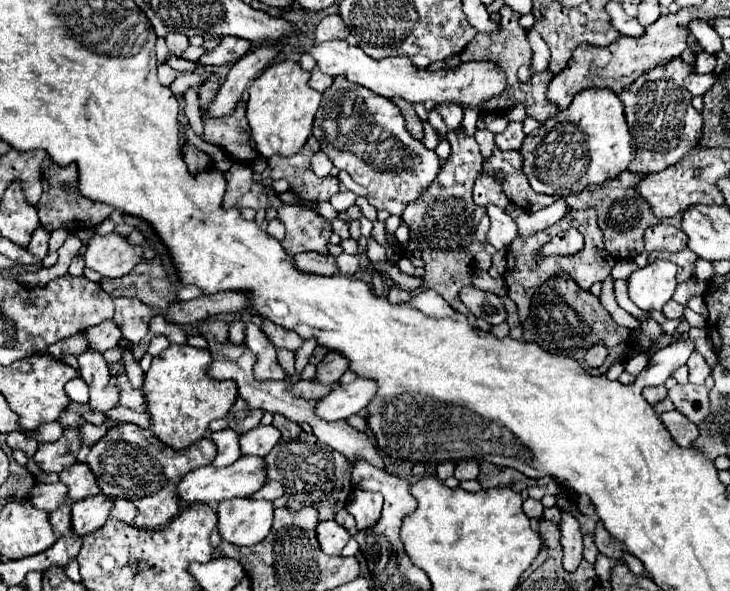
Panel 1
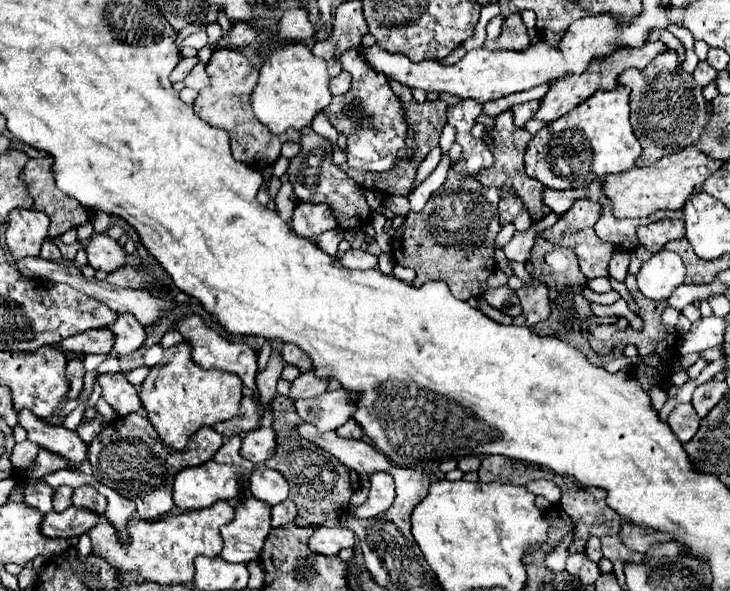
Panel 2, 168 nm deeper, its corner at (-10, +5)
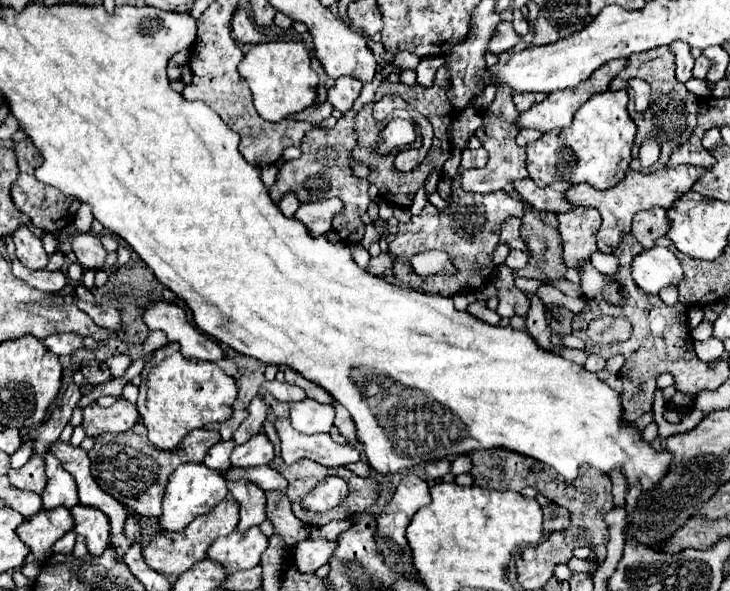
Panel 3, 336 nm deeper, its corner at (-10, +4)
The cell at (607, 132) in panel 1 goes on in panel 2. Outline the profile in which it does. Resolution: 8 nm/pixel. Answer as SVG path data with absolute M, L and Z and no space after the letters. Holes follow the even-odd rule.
M622 85L612 91L594 93L584 105L552 121L552 125L542 127L528 143L524 155L526 173L550 189L576 189L592 179L632 169L640 155L640 143L628 121L628 97L630 89Z

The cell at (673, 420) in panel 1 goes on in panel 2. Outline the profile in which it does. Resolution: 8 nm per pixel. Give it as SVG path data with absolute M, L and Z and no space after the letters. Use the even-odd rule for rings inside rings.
M684 403L684 405L678 405L670 417L668 417L668 425L672 429L672 433L682 441L690 441L694 437L694 433L698 431L698 425L700 425L700 417L696 415L694 407L690 403Z

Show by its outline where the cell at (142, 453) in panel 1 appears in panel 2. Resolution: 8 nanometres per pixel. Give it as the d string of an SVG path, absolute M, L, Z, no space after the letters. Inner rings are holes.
M132 413L102 429L102 433L88 445L88 459L92 473L100 483L134 501L140 519L154 521L174 507L172 483L178 469L182 465L202 465L204 461L210 461L222 443L224 439L220 433L216 433L212 427L202 427L190 437L186 451L172 451L160 441L146 417Z

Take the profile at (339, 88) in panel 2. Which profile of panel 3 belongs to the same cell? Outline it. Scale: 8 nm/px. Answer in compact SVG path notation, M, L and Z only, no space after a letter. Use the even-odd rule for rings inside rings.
M350 76L338 78L334 86L328 90L328 100L334 104L336 110L346 114L348 110L352 110L354 100L360 96L360 88L362 88L362 82L356 78L350 78Z

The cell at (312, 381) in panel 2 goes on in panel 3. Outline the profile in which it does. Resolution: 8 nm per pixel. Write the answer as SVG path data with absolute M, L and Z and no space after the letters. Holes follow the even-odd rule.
M264 380L262 382L262 392L270 392L280 402L298 402L298 400L306 398L306 394L304 394L302 388L290 386L290 384L278 382L278 380L272 380L272 382Z

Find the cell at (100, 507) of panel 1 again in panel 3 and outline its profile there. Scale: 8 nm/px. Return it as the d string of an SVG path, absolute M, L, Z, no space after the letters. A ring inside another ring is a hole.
M40 510L36 516L26 518L26 522L16 530L20 540L30 546L38 562L44 562L52 554L52 546L66 532L72 530L70 510Z

